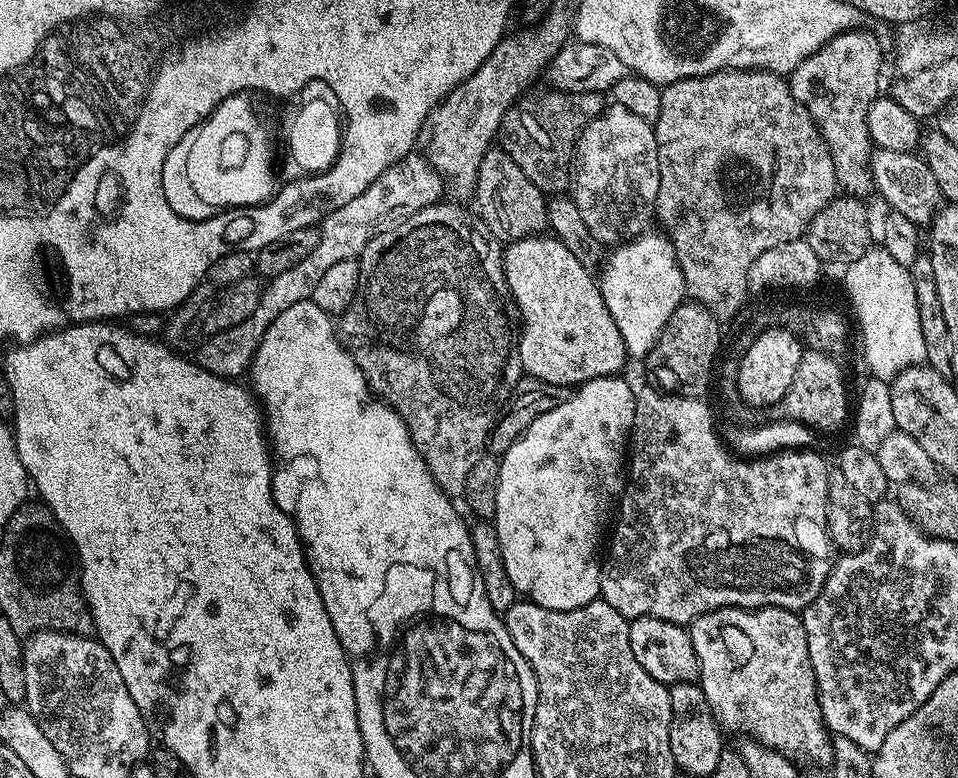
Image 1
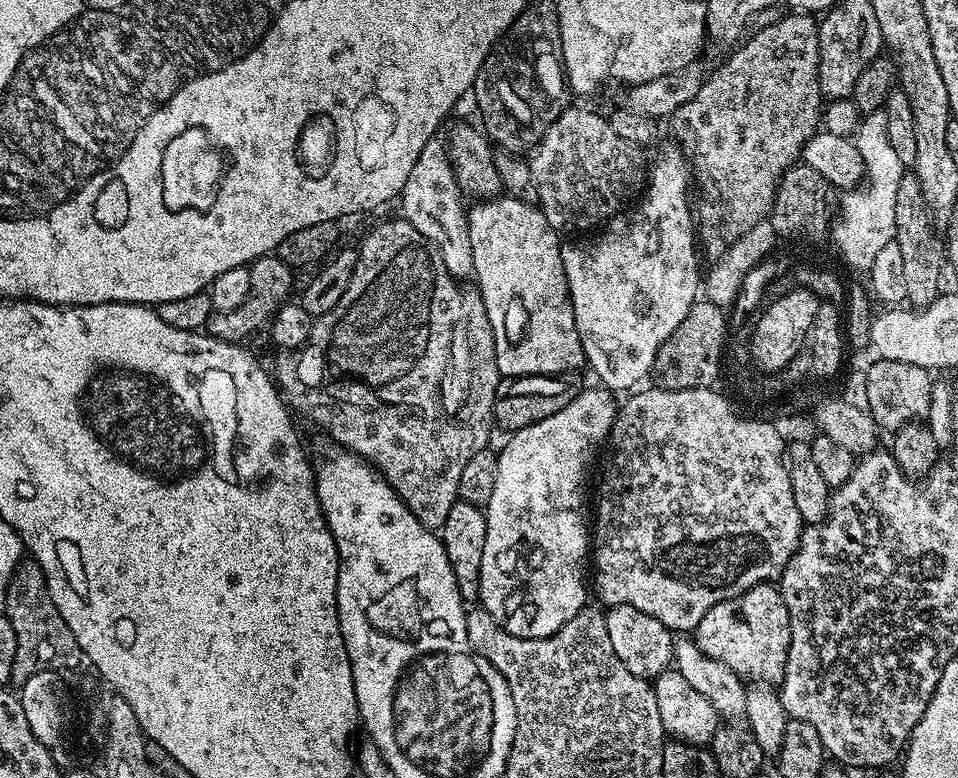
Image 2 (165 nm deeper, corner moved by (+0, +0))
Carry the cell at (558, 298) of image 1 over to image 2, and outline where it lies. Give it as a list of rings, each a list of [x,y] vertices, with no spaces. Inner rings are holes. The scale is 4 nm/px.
[[[507,194],[467,209],[472,276],[486,306],[501,377],[560,376],[585,363],[562,270],[561,237],[535,203]]]

